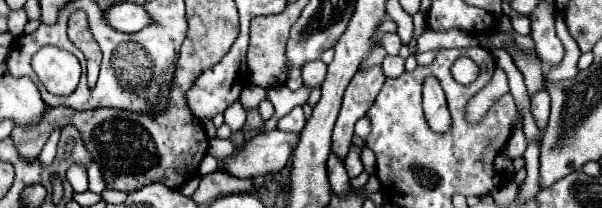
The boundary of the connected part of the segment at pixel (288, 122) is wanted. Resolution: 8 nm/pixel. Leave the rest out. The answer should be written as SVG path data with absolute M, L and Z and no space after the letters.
M297 105L289 115L279 119L279 129L281 131L301 131L305 127L305 115L303 115L303 107Z

